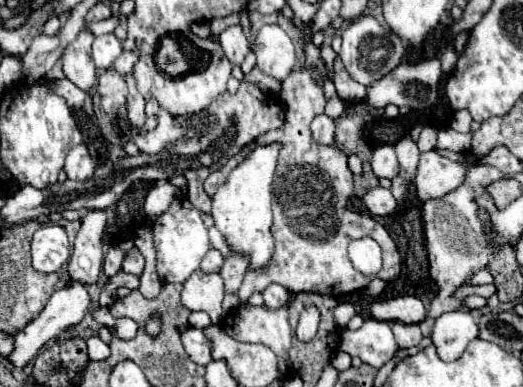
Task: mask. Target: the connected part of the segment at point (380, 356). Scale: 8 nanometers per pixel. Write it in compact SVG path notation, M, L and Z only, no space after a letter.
M367 319L357 331L343 329L337 349L349 353L351 357L359 357L375 369L383 367L399 351L391 325L377 319Z

